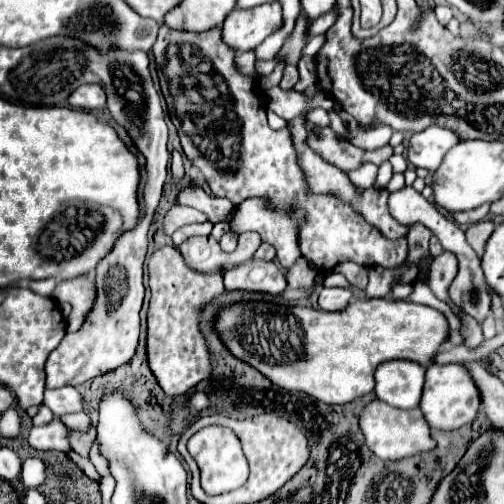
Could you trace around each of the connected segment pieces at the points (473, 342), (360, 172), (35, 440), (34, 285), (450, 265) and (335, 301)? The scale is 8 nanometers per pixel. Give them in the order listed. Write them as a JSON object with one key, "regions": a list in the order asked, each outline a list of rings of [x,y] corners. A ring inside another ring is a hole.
{"regions":[[[[460,311],[460,315],[462,315],[462,337],[464,337],[464,345],[466,347],[476,347],[476,345],[480,345],[482,343],[482,327],[480,327],[480,323],[478,321],[472,321],[468,315],[464,315],[462,311]]],[[[364,163],[364,165],[362,165],[362,167],[358,167],[356,171],[350,171],[350,173],[348,173],[348,177],[350,177],[352,185],[368,189],[368,187],[374,187],[374,183],[376,183],[378,167],[376,167],[376,165],[372,165],[372,163]]],[[[55,416],[49,424],[32,428],[28,443],[40,451],[57,450],[67,454],[71,451],[68,436],[68,428]]],[[[40,279],[40,281],[30,281],[30,289],[34,291],[34,293],[38,293],[38,295],[46,295],[46,297],[50,297],[52,295],[52,291],[54,291],[54,287],[56,287],[56,279]]],[[[444,251],[442,255],[434,257],[434,261],[430,265],[430,283],[428,283],[432,293],[438,299],[446,301],[454,311],[456,311],[456,307],[448,301],[448,293],[446,291],[448,291],[448,285],[452,283],[452,279],[456,277],[456,271],[458,271],[456,255],[452,255],[450,251]]],[[[324,287],[318,297],[318,305],[324,311],[344,311],[352,299],[350,289],[340,289],[340,287]]]]}

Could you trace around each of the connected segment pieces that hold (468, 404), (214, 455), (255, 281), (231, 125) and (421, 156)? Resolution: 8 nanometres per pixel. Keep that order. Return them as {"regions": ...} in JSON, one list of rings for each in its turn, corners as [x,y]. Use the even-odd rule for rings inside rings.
{"regions":[[[[434,363],[426,369],[426,383],[424,383],[420,409],[424,411],[424,417],[430,427],[440,429],[440,431],[460,429],[476,419],[480,407],[482,407],[480,391],[478,391],[470,371],[464,365],[460,365],[460,363],[438,365],[438,363]]],[[[204,427],[188,441],[188,451],[200,467],[202,489],[206,491],[206,495],[222,495],[234,491],[242,487],[244,481],[248,479],[248,463],[246,457],[242,455],[240,441],[228,427]]],[[[246,261],[224,273],[224,285],[228,291],[278,295],[288,287],[288,281],[280,267],[274,263]]],[[[168,25],[160,27],[158,39],[152,47],[152,55],[156,61],[156,71],[160,77],[160,89],[166,97],[170,119],[178,129],[182,149],[186,157],[200,169],[206,183],[210,185],[212,193],[216,197],[228,199],[234,207],[238,207],[248,197],[264,197],[268,199],[270,209],[302,209],[304,211],[304,225],[298,233],[298,247],[302,251],[302,257],[306,257],[312,265],[316,265],[318,271],[328,273],[336,265],[344,261],[356,261],[366,267],[384,267],[384,269],[398,269],[406,267],[402,275],[394,283],[416,283],[418,277],[418,265],[408,263],[408,239],[388,239],[384,233],[380,233],[374,225],[370,225],[358,211],[348,205],[342,199],[336,199],[332,195],[318,195],[314,193],[308,183],[302,167],[298,165],[298,153],[292,141],[292,135],[288,129],[272,131],[266,121],[266,97],[256,93],[256,79],[242,75],[236,69],[236,51],[228,47],[222,41],[222,31],[210,29],[204,33],[188,33],[178,31]]],[[[430,125],[428,129],[412,135],[412,139],[408,141],[406,157],[416,167],[436,171],[440,167],[442,159],[446,157],[446,153],[458,143],[460,143],[458,135],[452,133],[450,129]]]]}

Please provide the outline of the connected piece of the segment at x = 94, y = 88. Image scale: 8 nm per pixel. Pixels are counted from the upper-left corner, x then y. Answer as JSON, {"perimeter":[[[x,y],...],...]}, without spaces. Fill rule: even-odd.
{"perimeter":[[[80,85],[68,99],[70,107],[74,109],[104,109],[106,107],[106,95],[100,89],[100,85]]]}

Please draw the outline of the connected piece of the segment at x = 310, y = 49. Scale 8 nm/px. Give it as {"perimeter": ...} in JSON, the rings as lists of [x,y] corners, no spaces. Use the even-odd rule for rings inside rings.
{"perimeter":[[[316,35],[316,37],[312,37],[312,39],[308,41],[308,45],[304,47],[304,53],[302,53],[302,55],[316,55],[316,53],[322,49],[324,43],[326,43],[326,35]]]}

